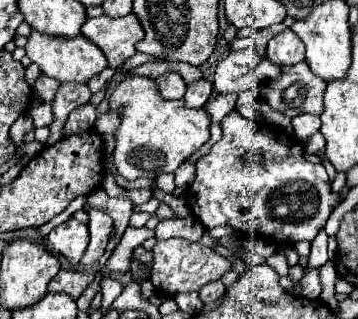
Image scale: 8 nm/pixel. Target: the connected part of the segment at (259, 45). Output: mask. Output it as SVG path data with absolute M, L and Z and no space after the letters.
M279 23L279 25L271 25L271 27L267 27L267 29L259 29L257 33L255 33L255 43L253 43L253 49L259 53L259 57L261 59L265 59L265 47L267 47L267 43L269 43L269 39L273 39L277 33L281 33L285 29L285 25L283 23Z

